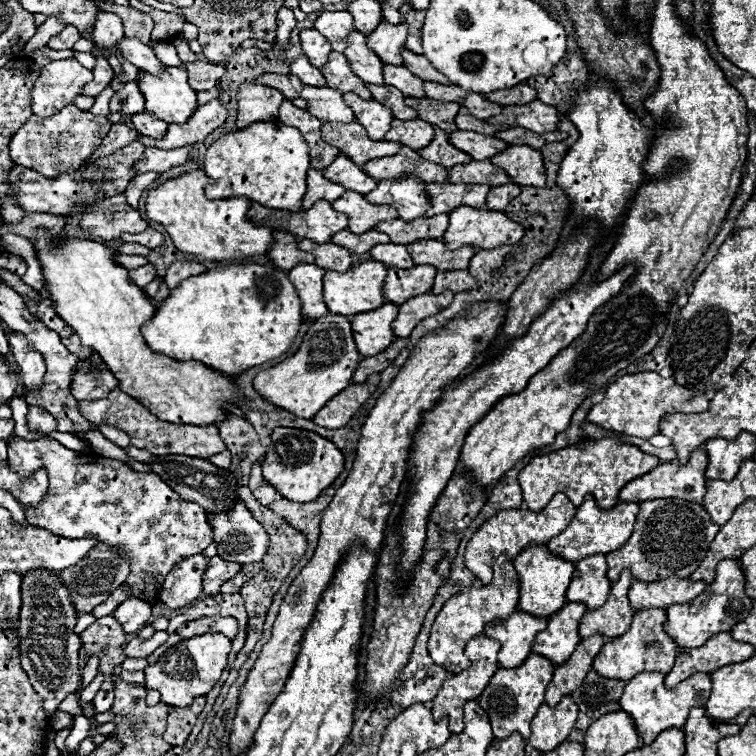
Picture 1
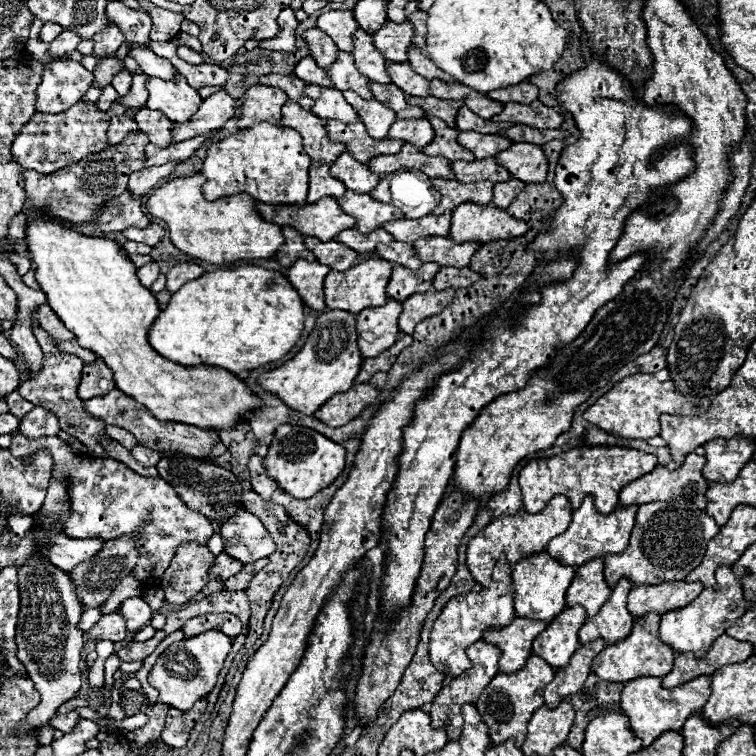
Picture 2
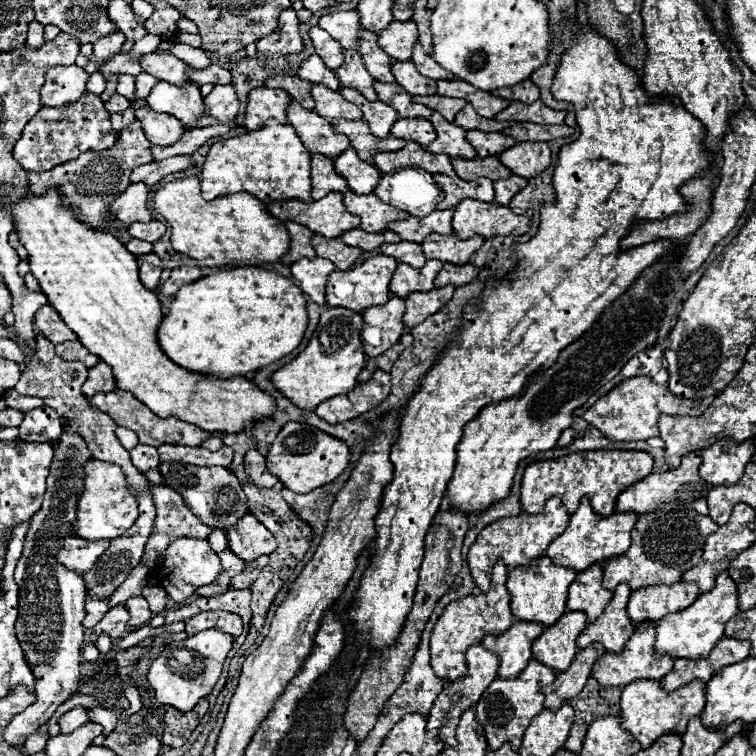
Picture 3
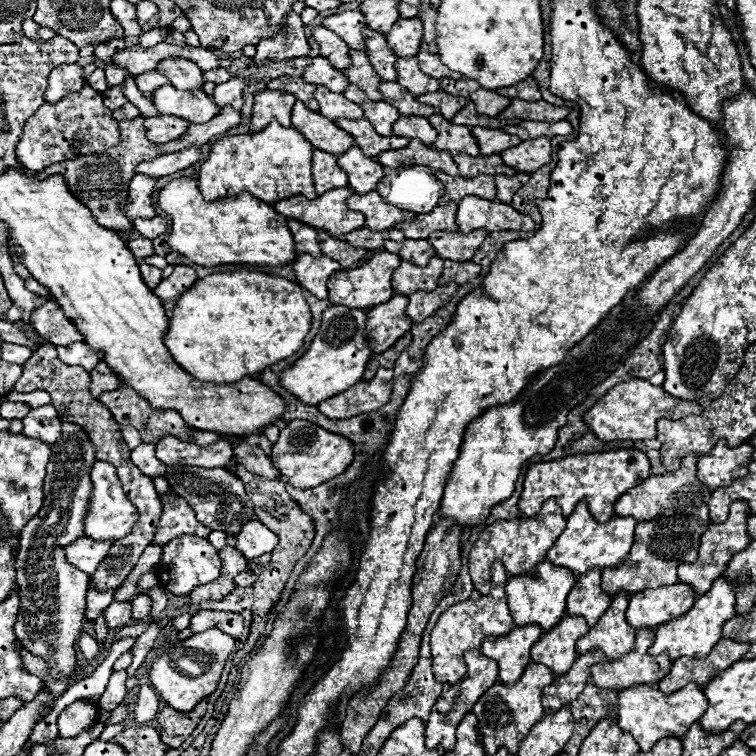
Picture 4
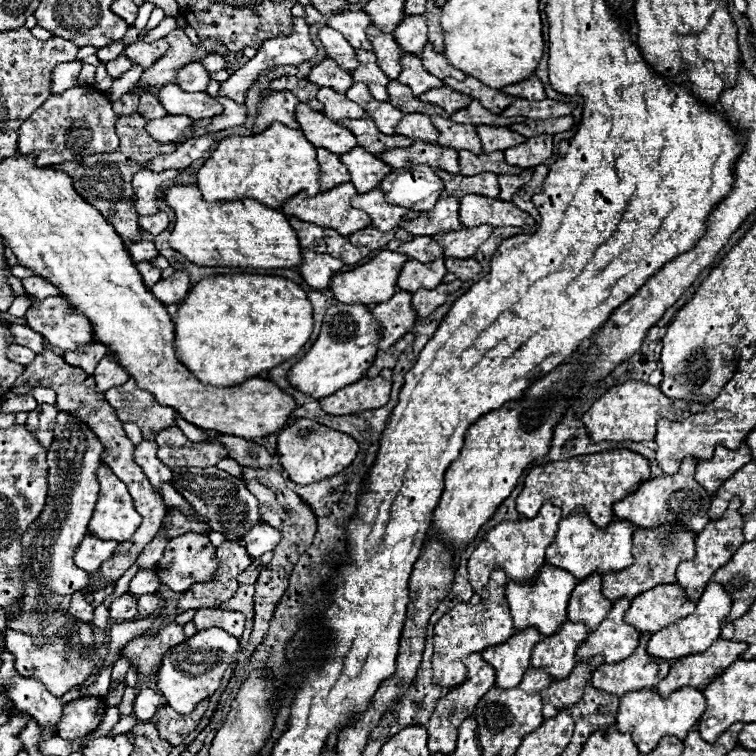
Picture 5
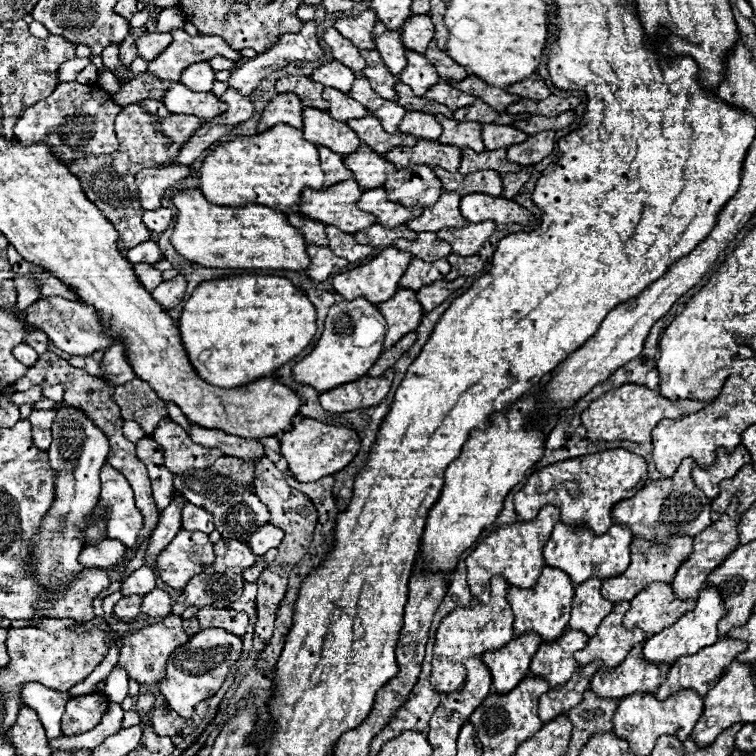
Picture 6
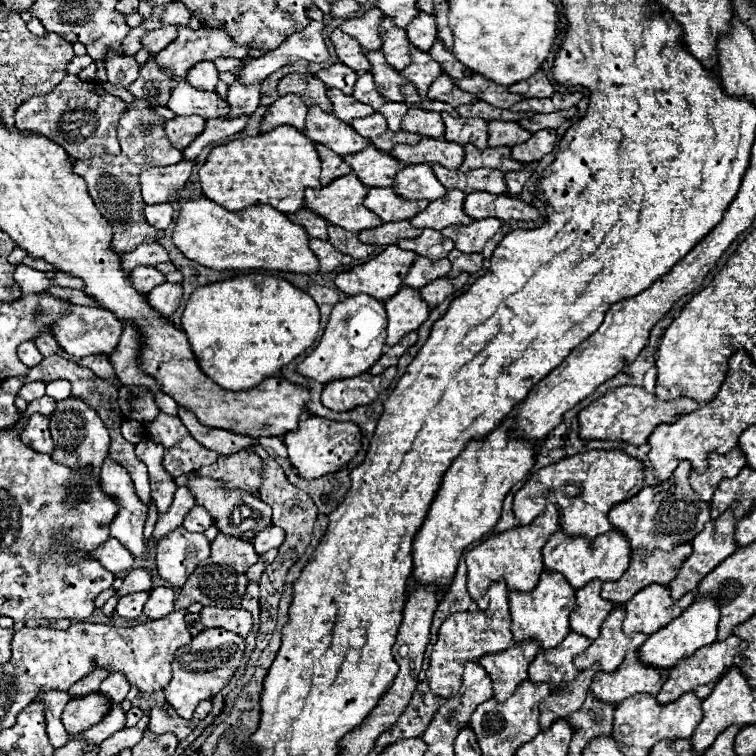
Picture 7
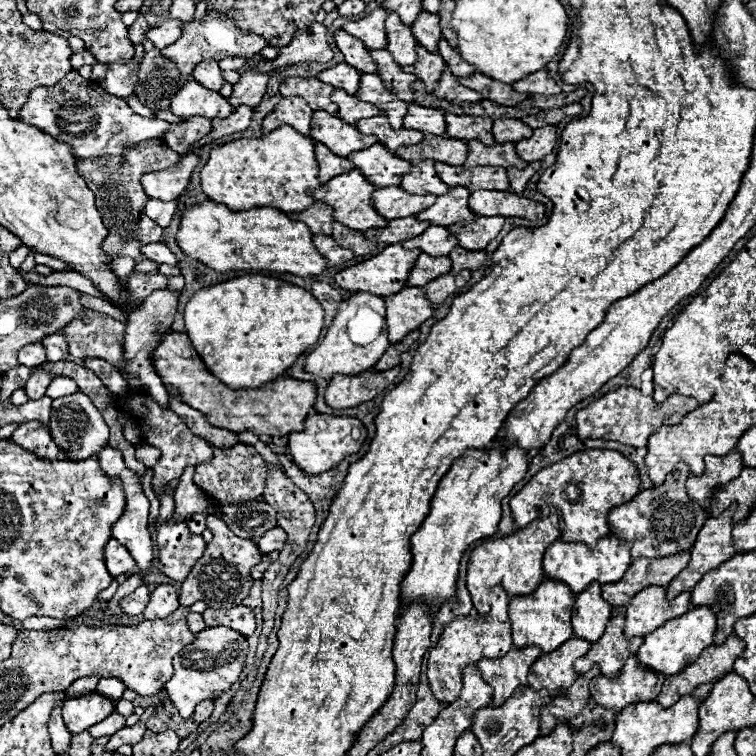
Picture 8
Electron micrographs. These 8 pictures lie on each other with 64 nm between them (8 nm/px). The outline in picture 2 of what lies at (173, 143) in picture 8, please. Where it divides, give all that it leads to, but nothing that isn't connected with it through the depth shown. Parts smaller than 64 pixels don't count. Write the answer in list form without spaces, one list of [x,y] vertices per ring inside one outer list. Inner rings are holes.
[[[142,108],[134,114],[134,120],[138,122],[140,126],[140,132],[144,132],[152,144],[164,148],[170,144],[170,136],[172,136],[172,122],[156,112],[156,110],[148,110],[148,108]]]

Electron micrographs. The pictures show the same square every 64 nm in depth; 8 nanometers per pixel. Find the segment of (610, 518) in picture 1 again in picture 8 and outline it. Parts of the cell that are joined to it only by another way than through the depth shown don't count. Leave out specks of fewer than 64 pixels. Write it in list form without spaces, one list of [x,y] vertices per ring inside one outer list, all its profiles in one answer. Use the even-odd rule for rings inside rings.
[[[616,536],[600,538],[594,548],[590,548],[582,542],[566,542],[566,540],[558,538],[544,552],[544,564],[542,566],[544,566],[544,572],[546,572],[548,578],[554,578],[554,580],[568,584],[574,590],[574,594],[578,594],[590,582],[614,584],[614,582],[622,580],[630,562],[632,562],[632,558],[630,558],[630,552],[628,552],[628,544],[624,544],[622,540],[616,540]]]

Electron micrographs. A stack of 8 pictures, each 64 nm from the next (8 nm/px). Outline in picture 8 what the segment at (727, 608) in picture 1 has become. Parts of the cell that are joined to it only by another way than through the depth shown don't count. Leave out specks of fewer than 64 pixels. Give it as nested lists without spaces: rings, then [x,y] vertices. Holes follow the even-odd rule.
[[[696,606],[696,608],[688,610],[684,616],[674,618],[674,620],[666,622],[664,626],[660,626],[658,630],[650,632],[644,638],[644,644],[638,648],[636,658],[646,668],[672,676],[680,668],[688,666],[688,662],[696,660],[696,656],[700,656],[700,652],[714,642],[714,634],[716,634],[716,612],[712,608]]]

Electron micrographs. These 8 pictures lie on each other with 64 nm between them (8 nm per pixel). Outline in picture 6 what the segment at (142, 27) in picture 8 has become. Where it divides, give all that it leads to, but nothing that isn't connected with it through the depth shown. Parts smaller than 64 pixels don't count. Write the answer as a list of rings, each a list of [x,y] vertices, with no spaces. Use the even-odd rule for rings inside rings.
[[[130,34],[130,36],[126,36],[126,40],[120,44],[120,60],[122,60],[122,64],[124,64],[124,66],[128,66],[128,64],[132,64],[132,62],[136,60],[134,40],[136,40],[136,36],[134,36],[134,34]]]

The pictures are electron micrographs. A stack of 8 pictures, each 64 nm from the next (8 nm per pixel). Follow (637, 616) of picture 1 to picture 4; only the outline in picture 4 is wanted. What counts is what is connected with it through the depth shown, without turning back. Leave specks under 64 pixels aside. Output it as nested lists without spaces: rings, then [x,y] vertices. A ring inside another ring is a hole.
[[[640,628],[636,632],[636,642],[630,652],[622,658],[606,660],[592,666],[592,680],[600,688],[624,690],[636,684],[656,684],[672,668],[668,656],[650,656],[648,648],[654,642],[654,630]]]

